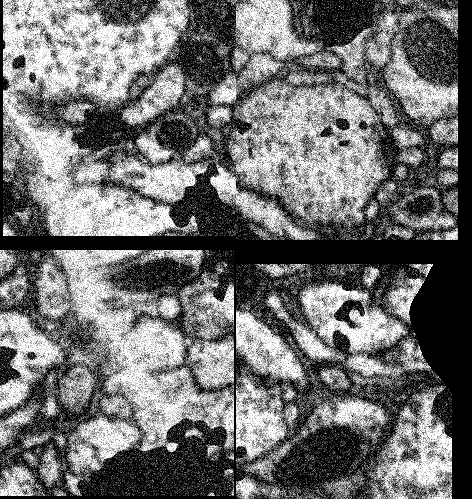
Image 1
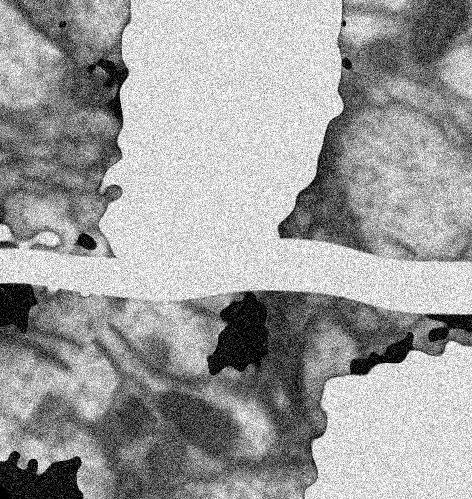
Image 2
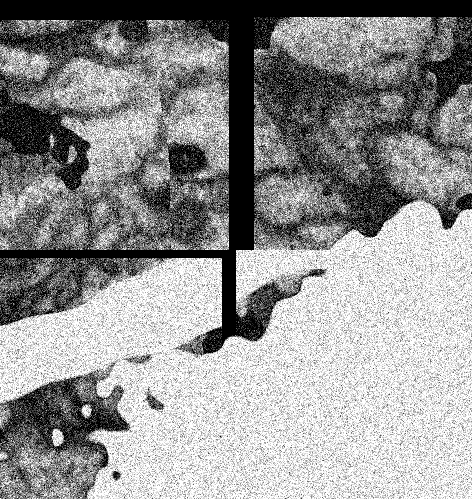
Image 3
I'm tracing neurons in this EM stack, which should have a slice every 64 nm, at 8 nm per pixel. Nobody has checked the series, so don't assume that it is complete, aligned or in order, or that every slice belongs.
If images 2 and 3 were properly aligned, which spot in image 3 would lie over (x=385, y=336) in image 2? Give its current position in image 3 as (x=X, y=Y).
(x=414, y=97)

